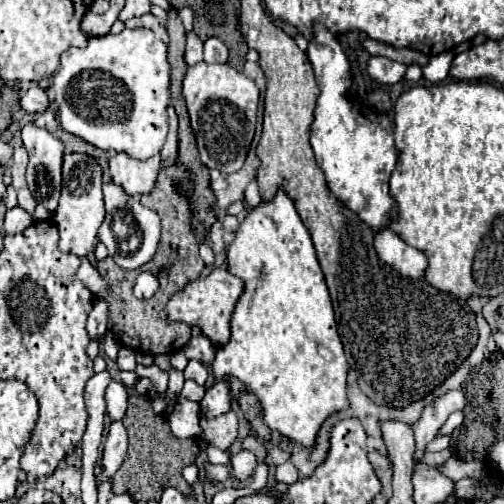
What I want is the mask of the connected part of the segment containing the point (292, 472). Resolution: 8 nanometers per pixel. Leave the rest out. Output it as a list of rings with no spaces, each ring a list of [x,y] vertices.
[[[290,459],[284,461],[284,463],[280,463],[280,465],[276,467],[276,481],[286,483],[286,485],[292,485],[292,483],[298,481],[298,471],[296,471],[296,467],[292,465]]]

